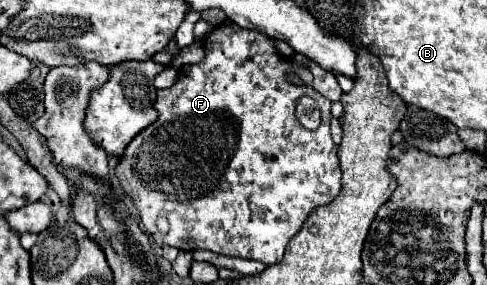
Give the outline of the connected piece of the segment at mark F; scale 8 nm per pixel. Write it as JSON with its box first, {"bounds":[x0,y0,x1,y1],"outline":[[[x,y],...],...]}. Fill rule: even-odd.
{"bounds":[116,24,340,266],"outline":[[[222,24],[216,28],[216,32],[208,34],[206,40],[202,42],[206,48],[206,58],[198,64],[188,64],[182,66],[178,70],[178,80],[174,86],[166,88],[166,90],[158,90],[158,92],[166,92],[166,96],[162,96],[162,110],[160,110],[160,118],[146,126],[142,132],[136,134],[136,138],[132,138],[132,142],[126,146],[124,154],[120,156],[120,162],[116,166],[116,178],[122,182],[124,192],[134,200],[134,206],[140,212],[142,224],[146,226],[148,234],[152,234],[154,242],[158,246],[174,246],[178,250],[210,250],[222,256],[238,256],[238,258],[246,258],[246,260],[258,260],[266,266],[278,264],[282,260],[282,254],[290,242],[290,238],[300,230],[300,226],[304,224],[304,220],[308,218],[308,214],[322,206],[328,204],[336,198],[336,194],[340,192],[340,158],[338,158],[338,146],[334,144],[332,136],[330,136],[330,100],[324,98],[318,90],[314,90],[312,86],[312,74],[302,68],[300,64],[294,64],[280,56],[272,44],[270,38],[266,38],[266,34],[260,34],[258,30],[244,30],[236,24]],[[288,74],[296,74],[302,84],[292,84],[290,80],[286,80]],[[300,96],[312,96],[318,106],[322,108],[322,124],[316,130],[306,130],[294,116],[294,108],[296,108],[296,100]]]}

